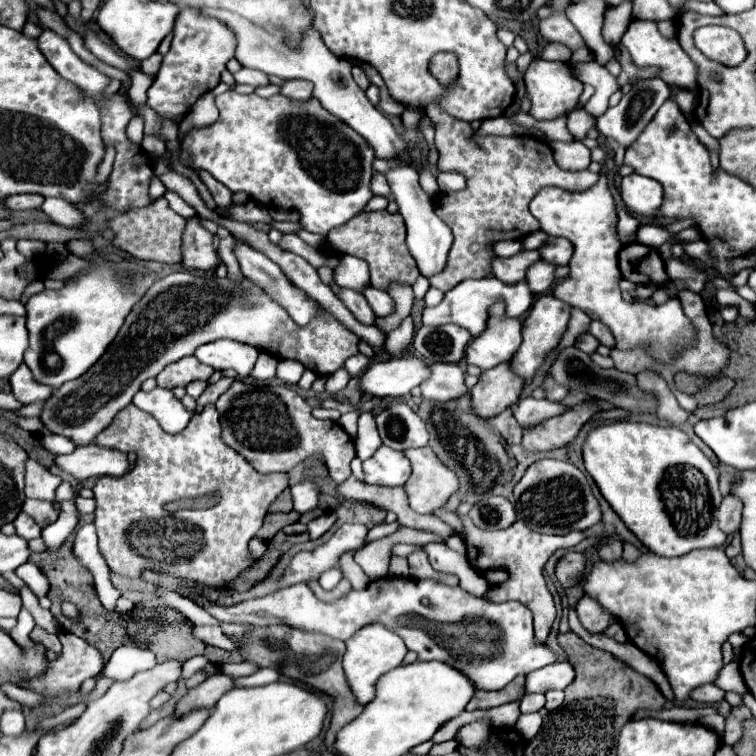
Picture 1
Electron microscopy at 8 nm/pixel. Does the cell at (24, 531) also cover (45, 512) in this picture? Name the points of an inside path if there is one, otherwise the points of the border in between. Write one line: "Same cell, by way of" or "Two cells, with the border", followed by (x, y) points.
Two cells, with the border (22, 511), (26, 511), (27, 513), (29, 513), (29, 515), (43, 529)

